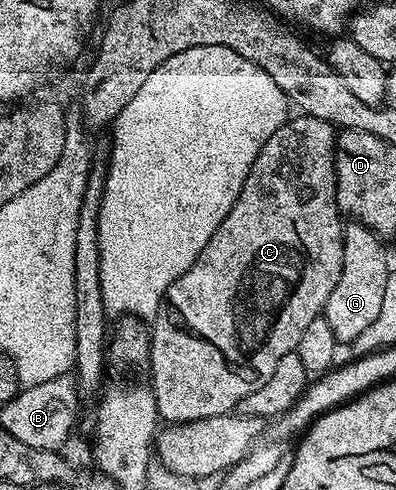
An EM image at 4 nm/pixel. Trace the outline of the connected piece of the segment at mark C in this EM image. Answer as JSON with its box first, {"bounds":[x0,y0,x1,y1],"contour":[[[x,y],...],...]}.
{"bounds":[148,113,344,424],"contour":[[[298,113],[295,116],[295,119],[294,116],[287,118],[286,123],[280,125],[280,129],[276,129],[276,133],[268,137],[268,141],[264,141],[264,149],[260,149],[240,189],[240,197],[236,197],[236,205],[232,205],[228,217],[220,221],[220,229],[212,233],[212,241],[204,245],[200,257],[196,257],[191,267],[176,281],[172,281],[168,289],[165,302],[169,306],[171,303],[173,309],[179,314],[178,319],[186,330],[186,343],[166,343],[165,321],[162,317],[153,320],[148,368],[150,367],[150,375],[154,378],[152,390],[158,406],[158,418],[167,424],[191,423],[204,417],[231,414],[242,404],[244,397],[248,397],[248,393],[256,393],[256,389],[260,389],[260,385],[264,385],[264,381],[268,381],[272,373],[276,373],[276,365],[280,357],[297,352],[300,337],[304,337],[304,329],[308,329],[308,325],[312,325],[312,321],[319,319],[325,312],[328,297],[332,297],[332,289],[336,289],[336,281],[340,281],[340,273],[344,269],[344,241],[342,240],[344,219],[337,205],[336,128],[328,121],[320,121],[311,115]]]}

